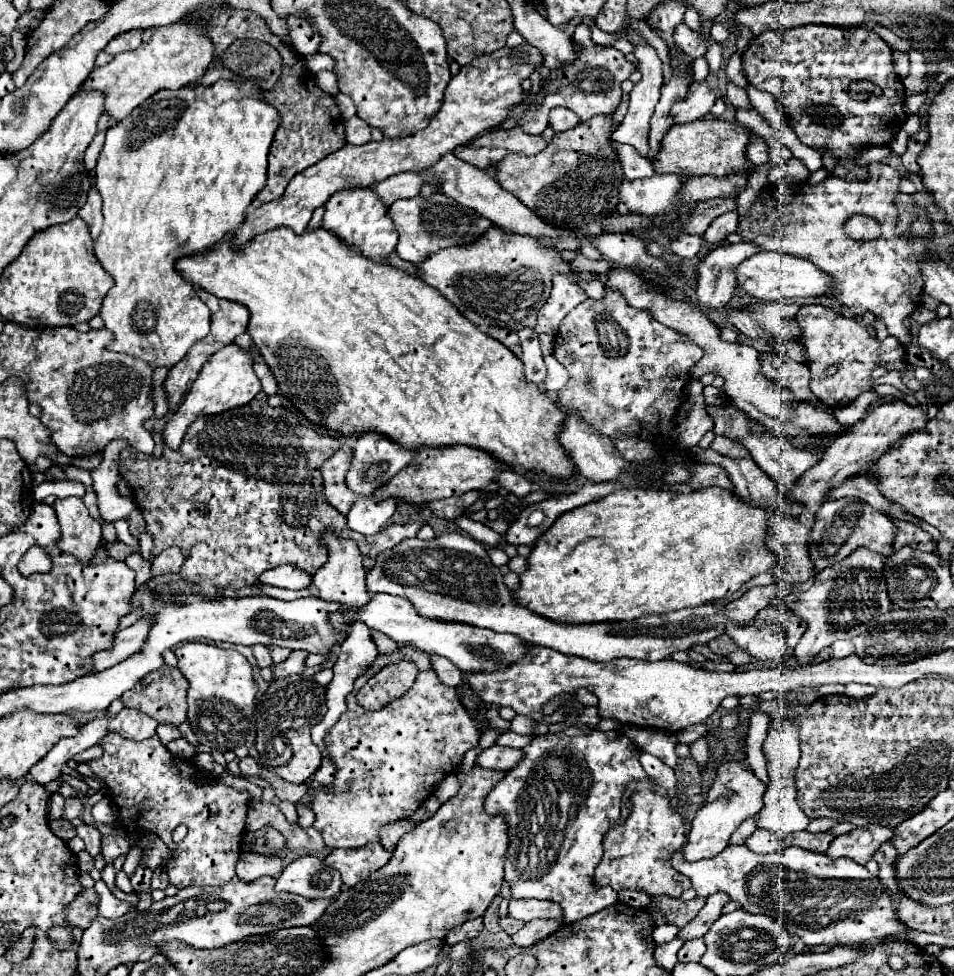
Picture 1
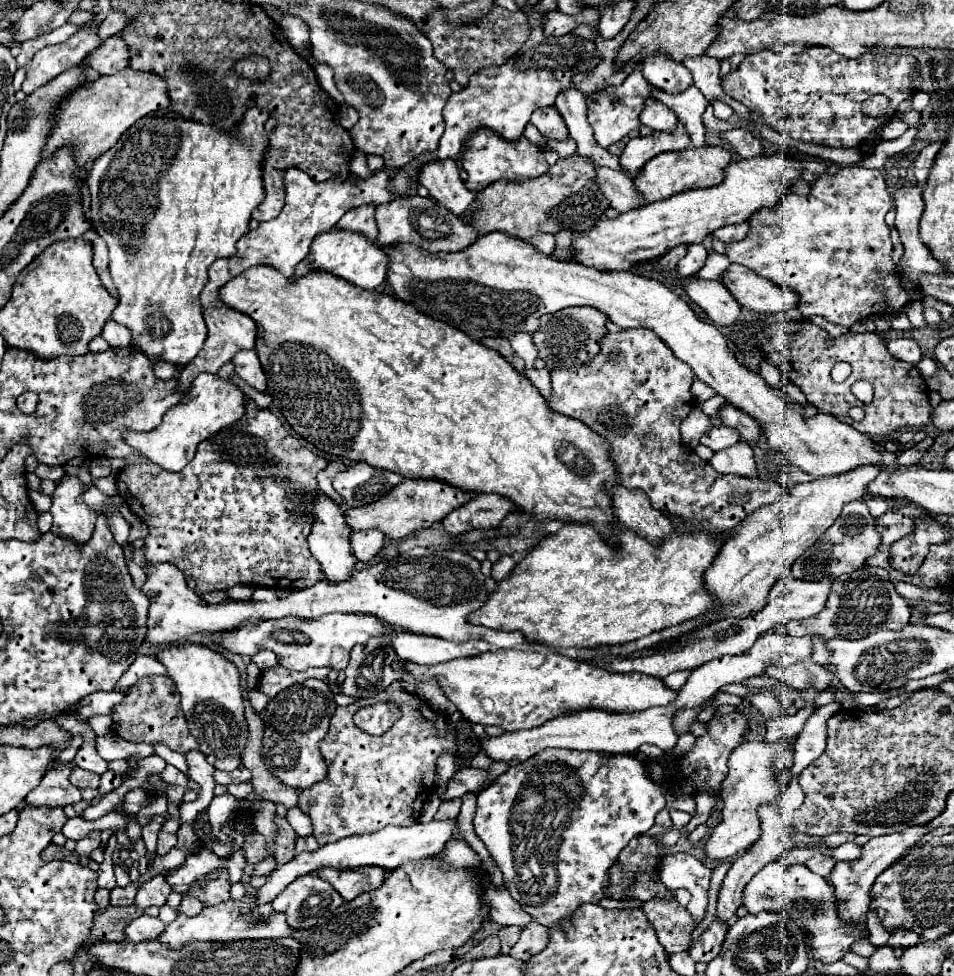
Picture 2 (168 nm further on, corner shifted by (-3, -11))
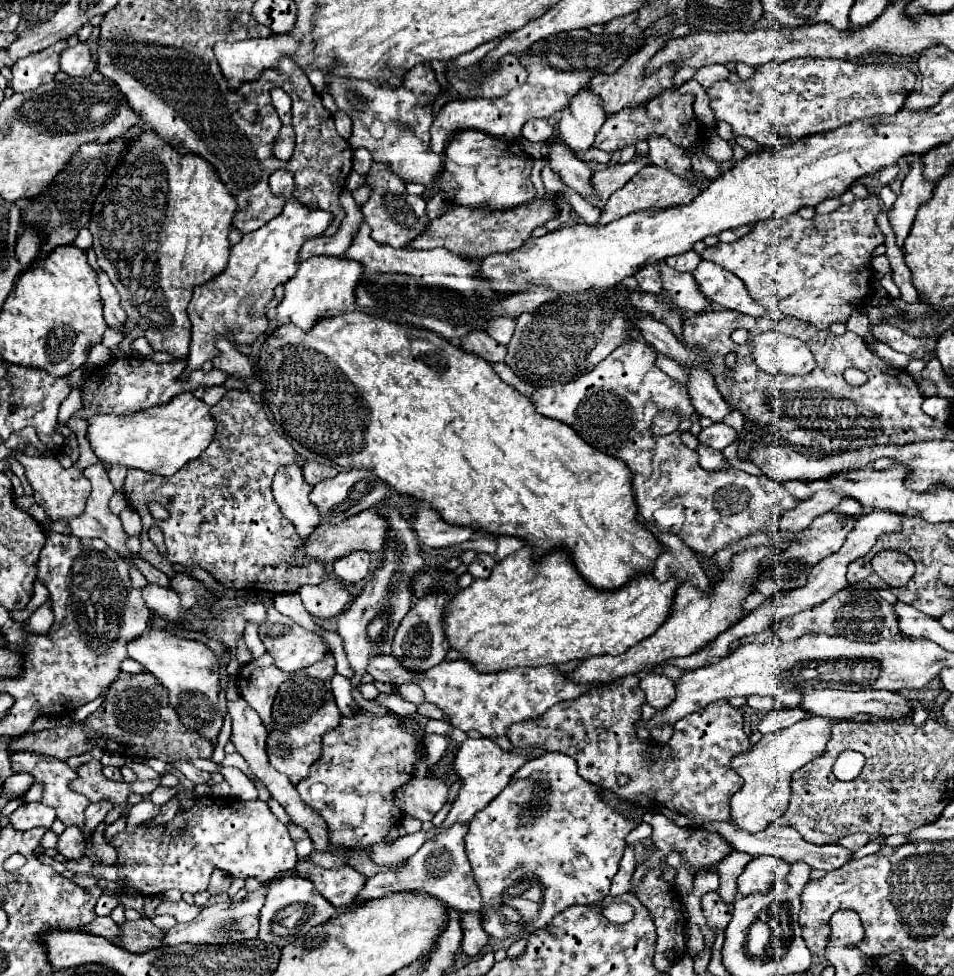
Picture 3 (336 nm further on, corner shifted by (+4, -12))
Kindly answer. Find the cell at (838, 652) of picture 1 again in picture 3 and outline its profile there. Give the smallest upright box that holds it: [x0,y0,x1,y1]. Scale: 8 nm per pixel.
[759,707,809,735]

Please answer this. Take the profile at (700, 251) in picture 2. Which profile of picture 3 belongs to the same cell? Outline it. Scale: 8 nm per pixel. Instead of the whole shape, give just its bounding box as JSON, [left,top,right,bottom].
[665,249,701,273]

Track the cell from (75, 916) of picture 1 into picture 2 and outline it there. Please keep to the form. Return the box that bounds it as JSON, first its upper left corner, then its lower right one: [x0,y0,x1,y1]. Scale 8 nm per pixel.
[92,906,144,940]

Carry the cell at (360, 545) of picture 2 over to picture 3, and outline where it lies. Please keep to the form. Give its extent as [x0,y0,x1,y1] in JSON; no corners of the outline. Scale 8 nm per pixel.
[333,551,371,585]

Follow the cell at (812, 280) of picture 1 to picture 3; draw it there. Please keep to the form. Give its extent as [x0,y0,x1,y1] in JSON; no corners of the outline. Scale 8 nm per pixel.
[693,261,767,317]

